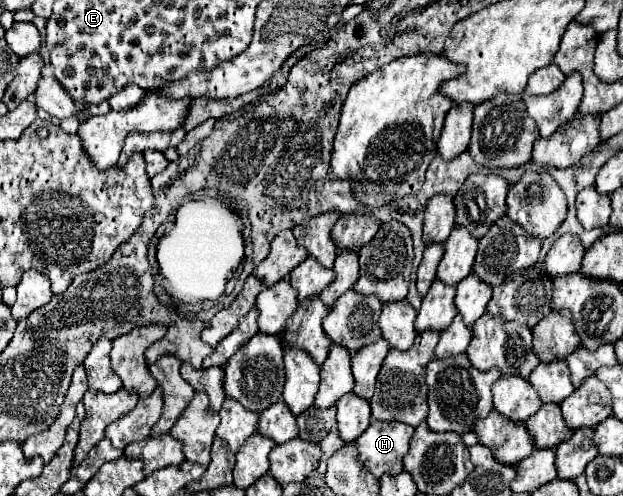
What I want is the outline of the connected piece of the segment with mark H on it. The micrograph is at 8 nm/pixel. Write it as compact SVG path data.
M376 422L366 428L364 434L356 438L356 448L360 454L360 462L380 480L384 474L400 474L404 472L402 458L410 450L410 440L414 436L412 426L402 422Z

